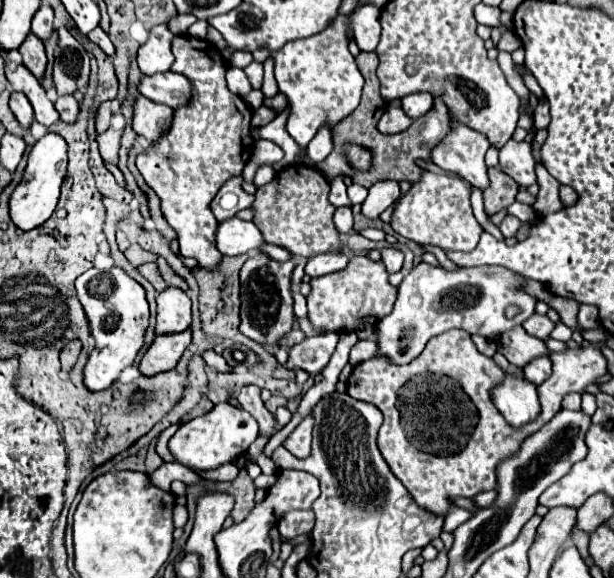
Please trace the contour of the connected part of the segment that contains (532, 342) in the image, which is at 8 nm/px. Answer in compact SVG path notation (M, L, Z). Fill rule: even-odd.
M521 325L497 339L497 351L505 355L505 359L515 367L525 367L531 359L539 355L549 355L545 343L537 337L531 337L525 329L521 329Z

